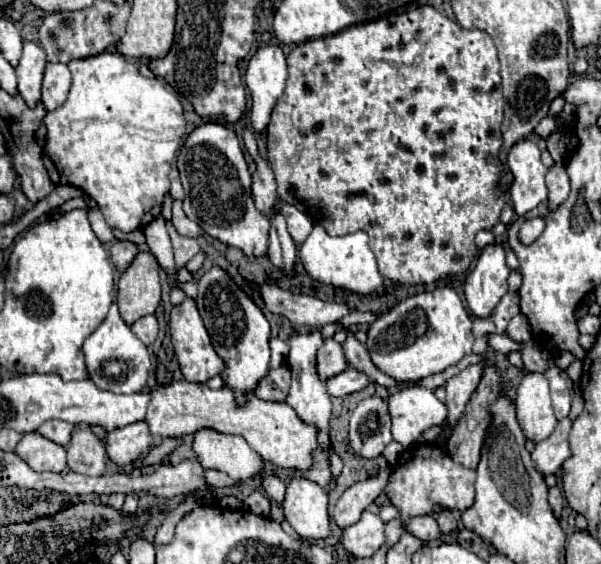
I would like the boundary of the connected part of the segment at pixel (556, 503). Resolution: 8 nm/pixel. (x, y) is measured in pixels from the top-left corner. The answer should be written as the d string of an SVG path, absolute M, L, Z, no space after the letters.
M549 488L549 504L551 504L553 514L559 518L561 510L563 510L563 496L561 496L559 488Z

